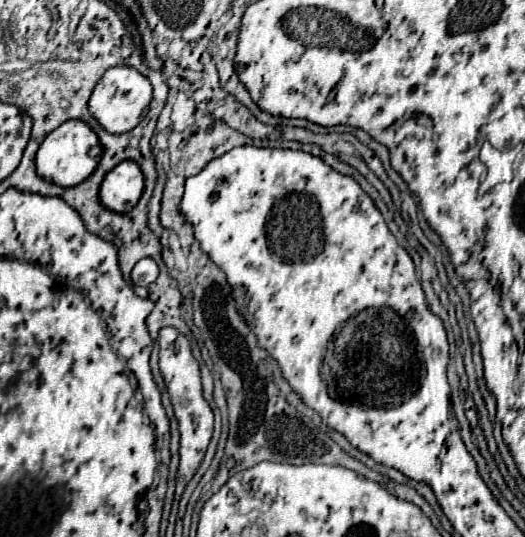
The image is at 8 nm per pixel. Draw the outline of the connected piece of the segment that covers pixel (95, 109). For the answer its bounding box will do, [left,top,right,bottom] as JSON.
[89,67,151,133]

